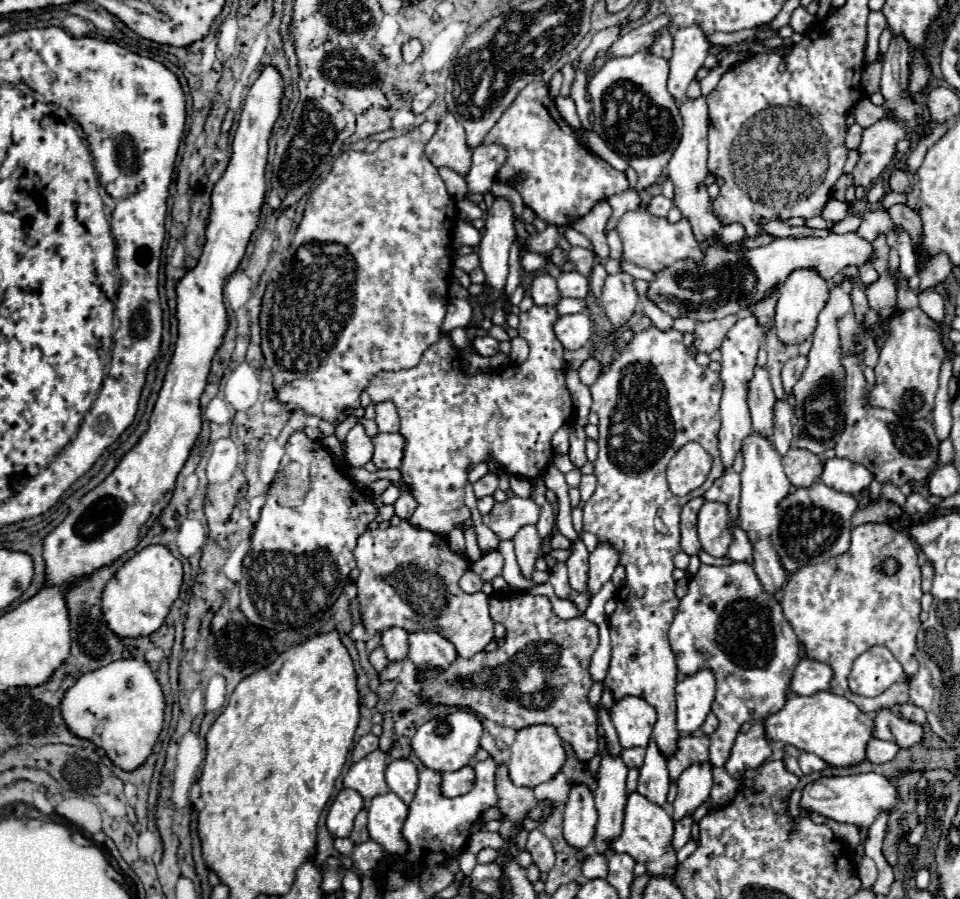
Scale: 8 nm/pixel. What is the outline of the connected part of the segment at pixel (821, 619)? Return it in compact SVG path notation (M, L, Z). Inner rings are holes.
M868 522L868 524L862 524L852 530L850 548L844 554L834 556L822 564L802 566L798 572L790 574L786 586L782 586L782 602L780 604L782 604L788 624L796 632L800 644L804 644L806 656L810 660L824 662L834 670L834 676L830 680L830 692L848 698L862 712L872 714L884 706L898 708L898 706L906 704L908 702L908 684L892 684L888 690L884 690L880 696L874 696L874 698L864 698L864 696L852 694L848 688L848 674L852 670L852 664L868 648L880 644L880 646L886 646L894 654L894 658L902 664L904 672L914 674L918 670L918 662L916 662L914 654L916 654L916 634L920 628L920 618L918 618L920 616L920 598L922 598L920 568L918 568L918 560L916 560L916 548L914 548L914 542L910 540L910 536L904 530L894 528L888 522ZM888 556L892 556L900 562L900 570L894 576L886 576L884 572L880 572L880 562Z

